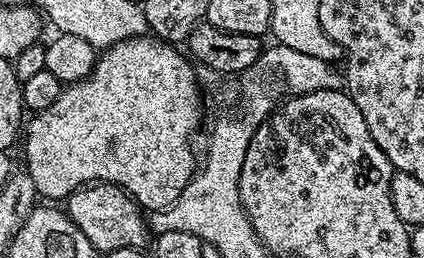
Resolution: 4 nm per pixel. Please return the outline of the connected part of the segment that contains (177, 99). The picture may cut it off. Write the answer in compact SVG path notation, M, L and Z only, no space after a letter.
M151 35L131 37L125 41L119 41L116 45L109 45L97 56L96 65L92 68L92 74L89 77L82 81L73 81L67 87L61 88L58 99L54 99L54 103L50 103L50 107L31 114L22 133L22 146L24 145L24 161L28 164L26 174L33 180L37 194L41 198L60 197L60 199L66 199L76 189L82 189L85 185L103 183L120 186L145 211L169 209L176 202L178 195L182 195L182 191L188 185L188 180L198 168L197 154L196 157L192 154L192 136L195 135L196 128L200 125L200 116L204 113L203 107L200 106L202 86L198 80L197 70L194 68L193 62L181 50L180 54L176 49L179 48L175 44L162 41Z

